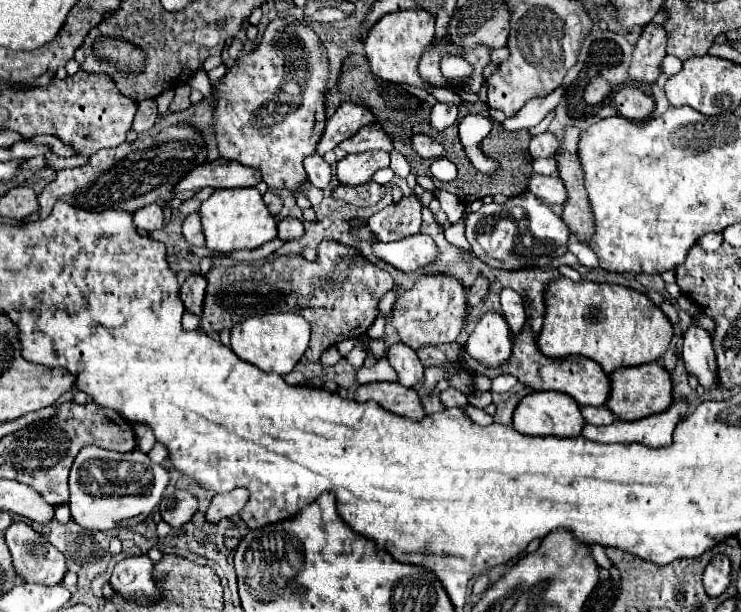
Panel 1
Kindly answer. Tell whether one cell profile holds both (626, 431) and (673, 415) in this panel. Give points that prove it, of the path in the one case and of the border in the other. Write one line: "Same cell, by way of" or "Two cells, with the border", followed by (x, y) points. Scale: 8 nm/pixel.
Same cell, by way of (639, 430), (650, 432)

